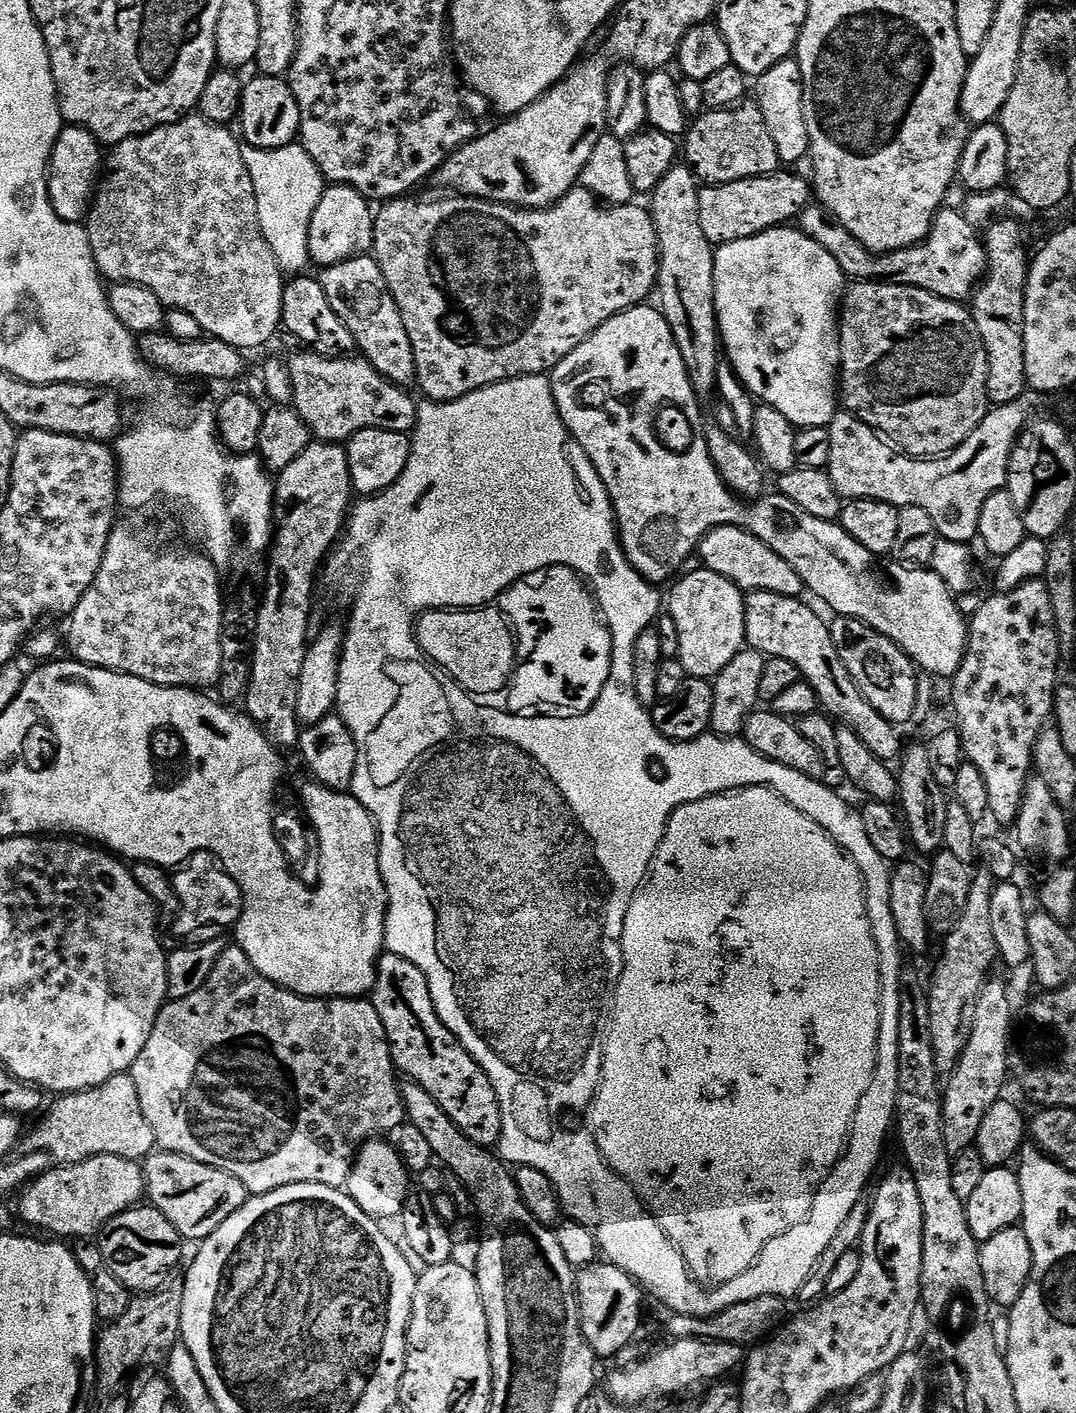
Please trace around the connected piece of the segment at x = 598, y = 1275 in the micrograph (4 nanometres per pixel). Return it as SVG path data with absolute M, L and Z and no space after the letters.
M607 1262L583 1265L574 1276L574 1299L580 1317L580 1330L593 1356L616 1356L636 1336L645 1293L618 1266Z

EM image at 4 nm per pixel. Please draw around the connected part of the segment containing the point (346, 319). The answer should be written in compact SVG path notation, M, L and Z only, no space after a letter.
M357 254L355 256L351 256L349 260L344 260L340 264L335 264L334 266L323 269L323 271L319 273L318 279L320 285L322 286L322 290L326 294L326 302L330 302L330 310L334 310L336 317L339 318L341 322L343 322L343 324L346 326L346 330L348 330L354 338L359 355L363 357L363 359L367 360L369 364L372 364L374 366L374 370L378 374L382 374L387 380L392 381L392 383L399 384L401 386L408 386L408 383L411 385L416 379L416 363L414 362L414 352L410 346L410 340L406 334L406 328L402 322L400 311L398 310L392 296L388 293L388 287L384 281L384 275L382 274L380 267L376 265L375 256L371 254Z

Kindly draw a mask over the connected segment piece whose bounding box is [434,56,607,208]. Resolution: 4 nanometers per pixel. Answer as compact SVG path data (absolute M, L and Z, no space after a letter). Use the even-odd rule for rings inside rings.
M600 56L594 57L593 60L587 60L587 58L581 59L564 79L558 81L554 87L545 90L541 94L540 99L530 102L521 112L516 112L513 116L501 119L499 121L501 124L493 132L484 132L481 136L479 133L475 138L469 140L468 143L463 144L457 152L453 152L434 173L434 180L437 180L442 187L448 188L444 190L451 190L453 193L462 196L472 196L476 200L489 200L495 204L508 204L511 208L548 208L551 204L557 204L561 198L568 195L573 188L577 187L580 173L587 159L590 158L592 145L602 135L601 129L604 128L602 126L606 124L606 111L607 85L606 75L604 76L604 60Z

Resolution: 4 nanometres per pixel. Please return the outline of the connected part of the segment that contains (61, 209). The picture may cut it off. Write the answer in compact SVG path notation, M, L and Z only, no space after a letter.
M65 126L58 134L58 142L52 147L52 157L48 163L48 193L50 202L58 218L79 224L88 215L88 209L102 175L102 145L85 128Z

